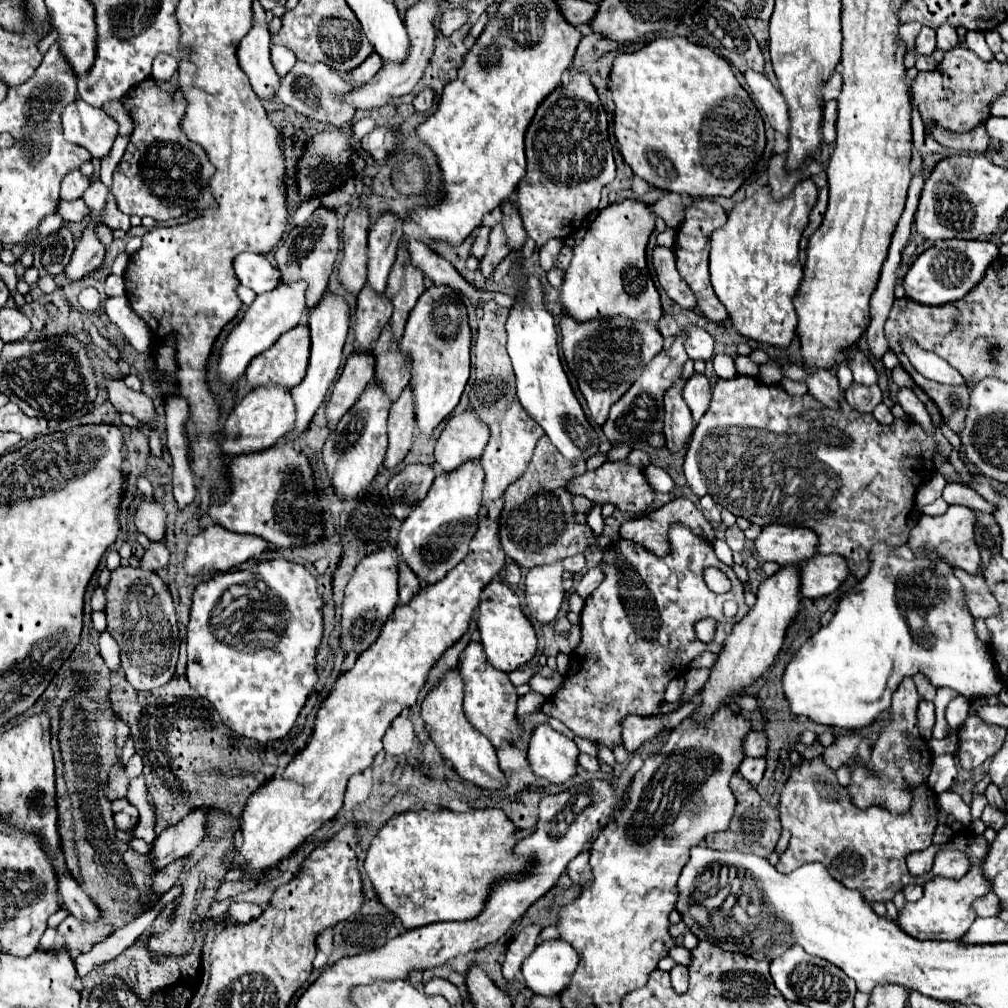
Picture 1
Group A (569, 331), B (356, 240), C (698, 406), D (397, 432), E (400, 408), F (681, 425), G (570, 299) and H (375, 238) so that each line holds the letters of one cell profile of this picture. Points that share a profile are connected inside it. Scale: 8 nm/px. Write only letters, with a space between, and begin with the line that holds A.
A
B
C
D E
F
G
H

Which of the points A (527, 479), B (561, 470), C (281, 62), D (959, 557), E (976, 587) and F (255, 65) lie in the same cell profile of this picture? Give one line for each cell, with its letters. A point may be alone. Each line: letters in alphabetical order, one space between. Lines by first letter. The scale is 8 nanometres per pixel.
A B
C
D
E
F

